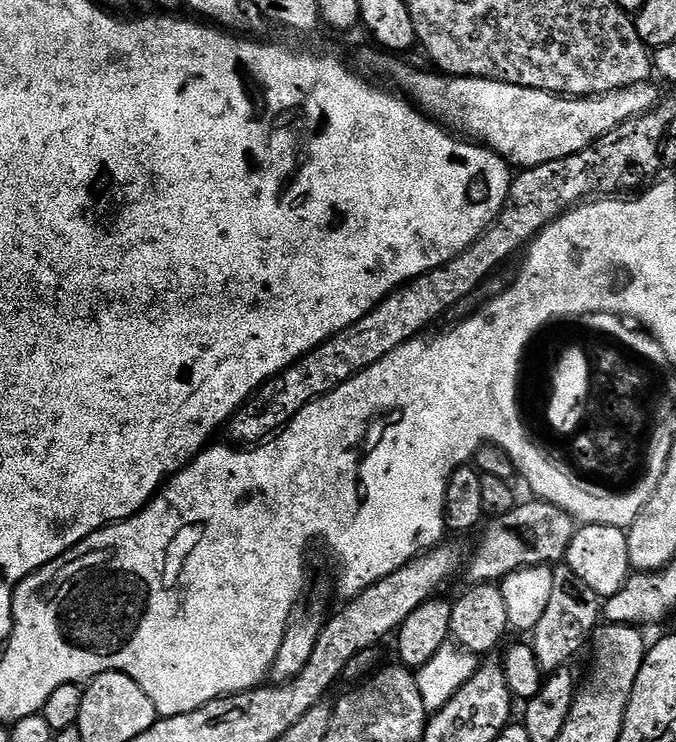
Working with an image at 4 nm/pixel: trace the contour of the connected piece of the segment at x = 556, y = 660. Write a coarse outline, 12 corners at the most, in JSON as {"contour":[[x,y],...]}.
{"contour":[[574,570],[554,587],[530,643],[545,674],[571,665],[602,620]]}

